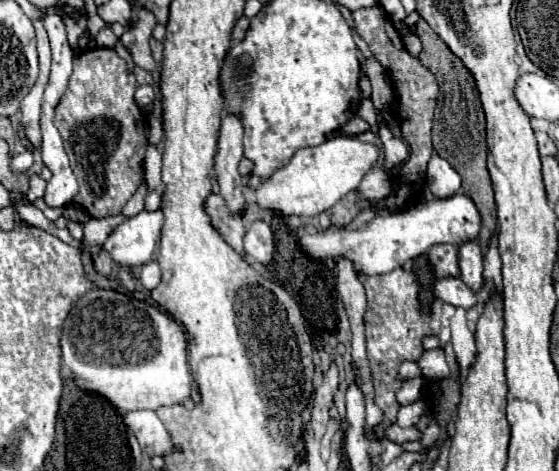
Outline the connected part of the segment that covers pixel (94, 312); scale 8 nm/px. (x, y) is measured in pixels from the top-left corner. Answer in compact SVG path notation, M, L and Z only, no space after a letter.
M93 288L83 298L79 298L63 322L61 350L63 364L71 370L77 386L105 396L119 412L143 408L157 410L161 406L183 404L187 398L191 398L193 378L189 374L187 338L181 324L175 322L167 312L161 312L157 306L127 294Z

